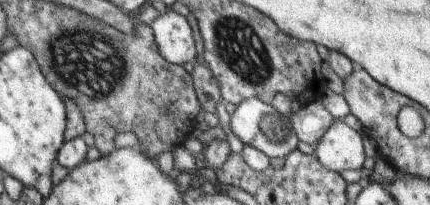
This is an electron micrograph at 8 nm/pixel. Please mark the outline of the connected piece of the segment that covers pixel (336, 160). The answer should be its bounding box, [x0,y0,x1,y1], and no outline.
[313,120,364,171]

